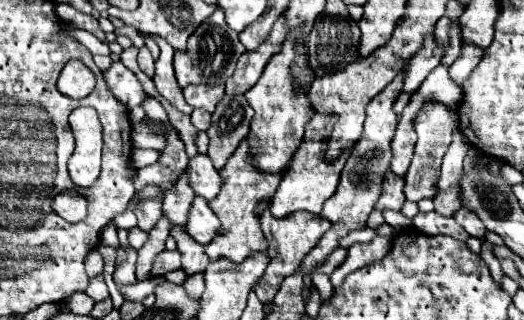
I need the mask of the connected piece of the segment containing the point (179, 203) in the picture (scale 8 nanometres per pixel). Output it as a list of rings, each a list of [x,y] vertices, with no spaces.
[[[186,173],[176,181],[176,187],[174,191],[168,191],[166,197],[164,197],[164,203],[162,203],[162,211],[164,215],[170,219],[172,225],[182,225],[186,223],[186,217],[188,217],[188,209],[190,209],[190,203],[194,201],[194,191],[186,185]]]

